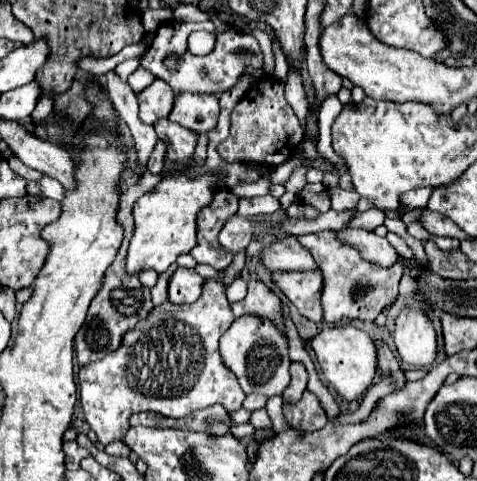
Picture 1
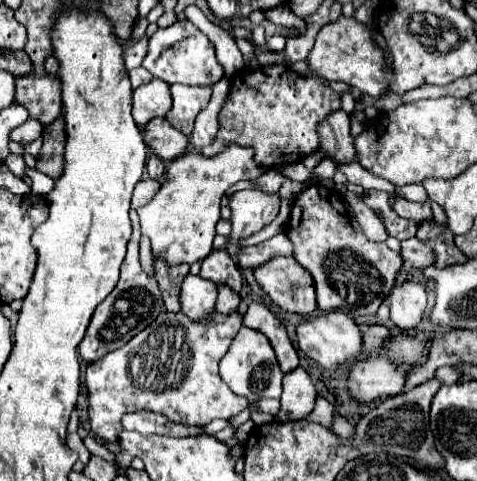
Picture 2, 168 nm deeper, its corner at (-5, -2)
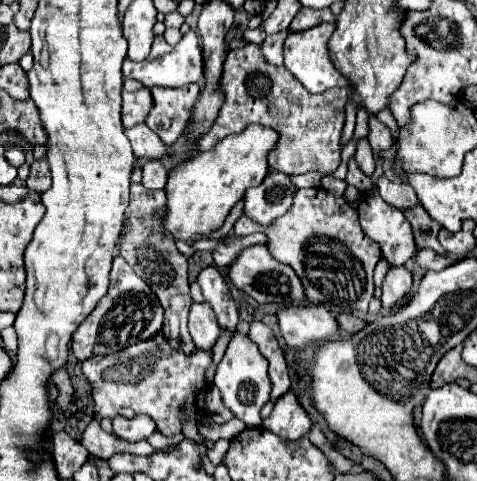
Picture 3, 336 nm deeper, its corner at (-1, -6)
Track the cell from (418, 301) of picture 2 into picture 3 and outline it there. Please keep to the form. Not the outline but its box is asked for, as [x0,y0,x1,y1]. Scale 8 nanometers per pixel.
[383,266,413,310]

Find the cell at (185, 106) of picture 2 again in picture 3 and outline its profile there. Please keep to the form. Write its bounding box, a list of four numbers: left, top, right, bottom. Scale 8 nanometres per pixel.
[145,84,199,146]

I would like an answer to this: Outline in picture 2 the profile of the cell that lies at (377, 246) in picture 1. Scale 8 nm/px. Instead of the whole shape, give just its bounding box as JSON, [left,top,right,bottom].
[401,236,433,268]

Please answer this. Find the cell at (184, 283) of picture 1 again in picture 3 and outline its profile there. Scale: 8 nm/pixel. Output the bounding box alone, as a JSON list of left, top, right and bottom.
[189,302,219,350]

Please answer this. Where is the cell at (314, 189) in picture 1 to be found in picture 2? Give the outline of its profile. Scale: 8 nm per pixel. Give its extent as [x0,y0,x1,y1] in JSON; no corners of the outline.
[285,184,403,318]

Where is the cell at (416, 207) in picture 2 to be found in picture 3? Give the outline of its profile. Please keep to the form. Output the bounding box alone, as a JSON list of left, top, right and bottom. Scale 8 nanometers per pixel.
[377,174,417,210]

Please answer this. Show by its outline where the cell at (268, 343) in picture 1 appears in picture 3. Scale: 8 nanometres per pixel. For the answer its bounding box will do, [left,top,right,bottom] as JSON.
[213,334,271,428]

